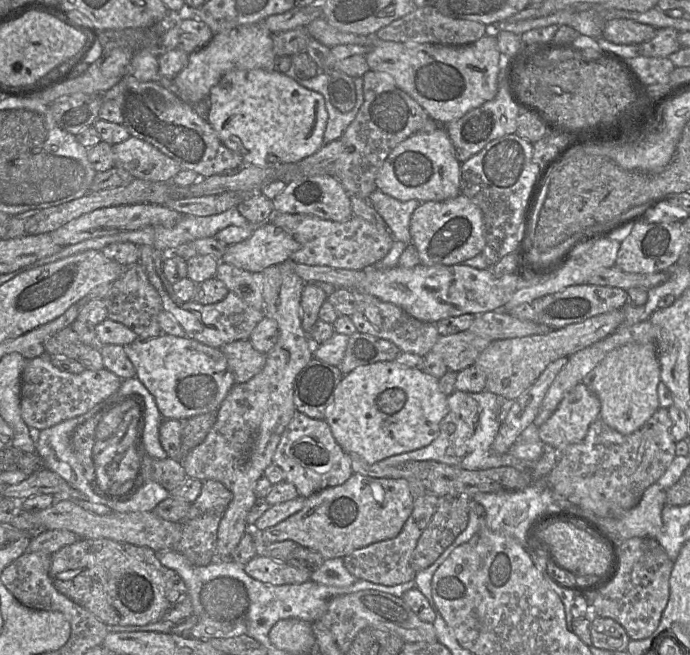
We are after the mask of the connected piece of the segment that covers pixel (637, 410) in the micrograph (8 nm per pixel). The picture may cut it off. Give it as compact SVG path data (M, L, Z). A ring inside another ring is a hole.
M633 343L612 350L583 380L601 402L602 421L624 435L640 429L660 407L657 392L660 381L655 343Z

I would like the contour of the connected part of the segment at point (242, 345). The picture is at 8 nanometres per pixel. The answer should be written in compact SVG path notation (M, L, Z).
M238 340L219 348L227 359L235 383L247 382L262 371L267 354L256 350L248 340Z

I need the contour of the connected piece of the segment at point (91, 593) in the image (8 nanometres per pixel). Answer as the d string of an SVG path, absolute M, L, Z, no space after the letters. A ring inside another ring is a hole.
M80 539L51 555L49 570L55 588L109 625L147 625L164 617L187 594L180 575L161 564L156 552L147 547L116 542L110 539Z

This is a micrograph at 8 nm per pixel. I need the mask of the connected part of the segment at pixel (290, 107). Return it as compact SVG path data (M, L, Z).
M274 69L231 70L209 93L208 122L221 142L239 154L244 164L269 168L296 163L323 145L328 113L324 97L301 86L291 74Z

